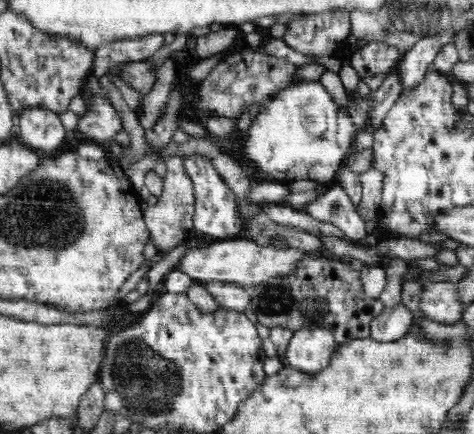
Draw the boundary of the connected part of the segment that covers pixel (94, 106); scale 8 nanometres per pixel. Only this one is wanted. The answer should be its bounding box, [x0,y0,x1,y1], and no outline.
[78,95,124,142]

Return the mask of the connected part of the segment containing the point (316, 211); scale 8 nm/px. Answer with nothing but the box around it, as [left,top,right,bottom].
[303,183,368,242]

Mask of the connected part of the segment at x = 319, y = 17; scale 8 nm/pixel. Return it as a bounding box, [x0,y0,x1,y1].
[283,10,350,58]

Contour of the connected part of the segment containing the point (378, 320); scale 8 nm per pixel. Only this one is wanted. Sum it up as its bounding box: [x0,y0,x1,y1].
[370,303,415,342]

